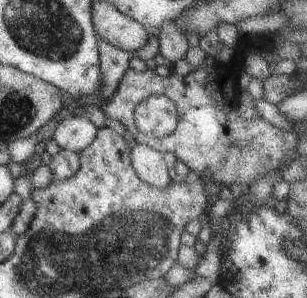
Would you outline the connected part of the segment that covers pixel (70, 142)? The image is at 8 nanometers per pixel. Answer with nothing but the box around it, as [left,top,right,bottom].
[51,117,97,153]

